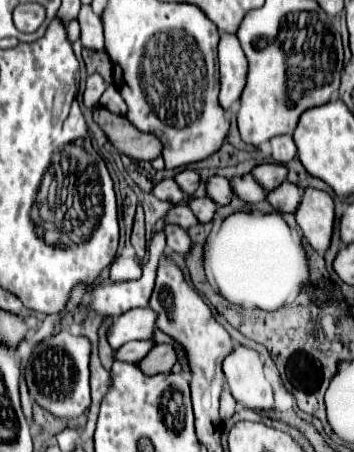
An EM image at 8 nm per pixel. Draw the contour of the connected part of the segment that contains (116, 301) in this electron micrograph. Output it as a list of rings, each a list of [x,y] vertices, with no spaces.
[[[163,230],[151,239],[148,248],[149,262],[143,266],[143,276],[131,282],[101,282],[93,286],[87,302],[87,310],[91,316],[109,316],[117,318],[131,308],[147,306],[153,286],[155,286],[156,272],[159,260],[163,256],[166,238]]]

